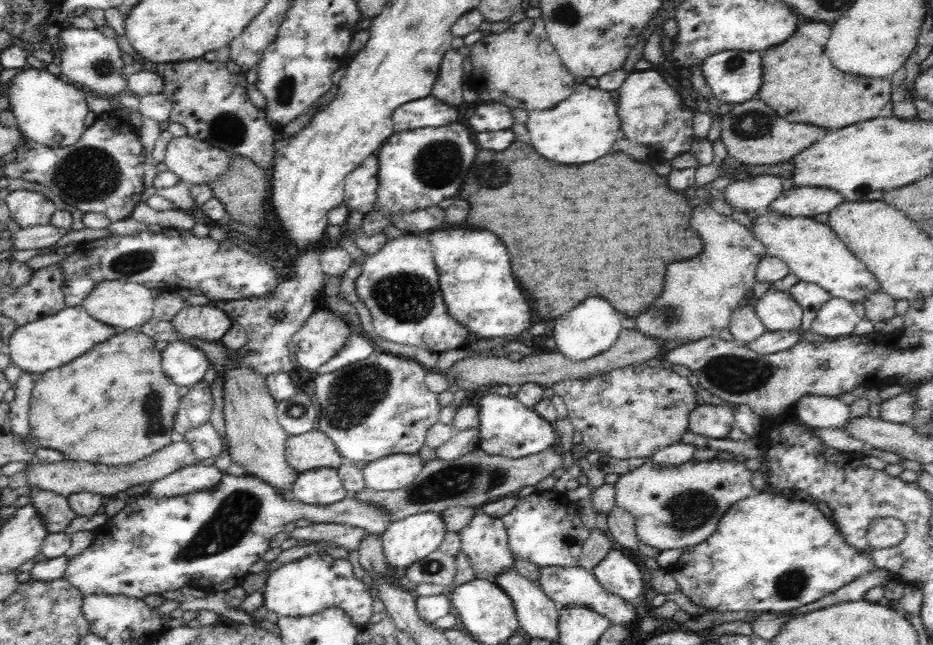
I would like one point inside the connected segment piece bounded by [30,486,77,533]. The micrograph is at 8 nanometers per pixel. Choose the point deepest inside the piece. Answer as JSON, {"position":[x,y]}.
{"position":[54,509]}

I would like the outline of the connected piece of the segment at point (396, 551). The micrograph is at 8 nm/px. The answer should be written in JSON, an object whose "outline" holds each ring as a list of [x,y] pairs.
{"outline":[[[434,512],[412,514],[390,523],[381,535],[386,563],[406,568],[426,558],[439,549],[447,532],[443,516]]]}

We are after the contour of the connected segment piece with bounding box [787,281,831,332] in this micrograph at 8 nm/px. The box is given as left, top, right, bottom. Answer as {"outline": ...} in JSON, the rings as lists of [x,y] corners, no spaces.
{"outline":[[[800,281],[798,284],[792,286],[792,288],[789,288],[787,293],[792,295],[794,300],[804,310],[804,320],[800,326],[804,329],[804,332],[809,330],[817,313],[831,298],[830,293],[824,290],[824,287],[804,281]]]}

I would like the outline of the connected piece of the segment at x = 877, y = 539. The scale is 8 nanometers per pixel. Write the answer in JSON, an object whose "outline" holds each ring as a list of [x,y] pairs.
{"outline":[[[876,518],[868,528],[867,540],[871,549],[888,549],[905,540],[906,524],[898,518]]]}

